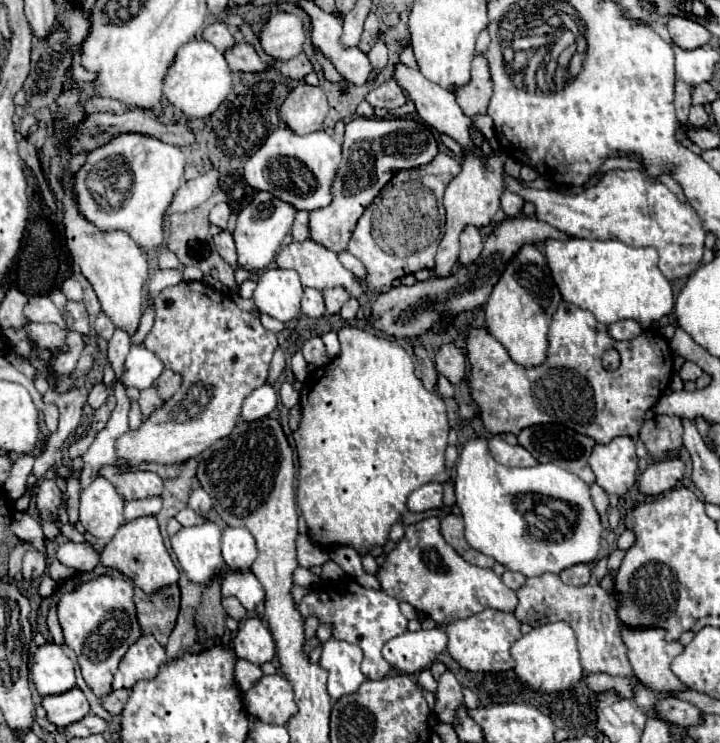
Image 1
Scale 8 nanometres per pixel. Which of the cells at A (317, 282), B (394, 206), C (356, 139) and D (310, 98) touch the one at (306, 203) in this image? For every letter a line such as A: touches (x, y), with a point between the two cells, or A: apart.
A: apart
B: apart
C: touches (332, 182)
D: touches (301, 134)

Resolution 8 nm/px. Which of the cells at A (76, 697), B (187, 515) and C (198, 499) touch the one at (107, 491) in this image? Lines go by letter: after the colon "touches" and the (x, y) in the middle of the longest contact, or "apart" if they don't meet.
A: apart
B: apart
C: apart

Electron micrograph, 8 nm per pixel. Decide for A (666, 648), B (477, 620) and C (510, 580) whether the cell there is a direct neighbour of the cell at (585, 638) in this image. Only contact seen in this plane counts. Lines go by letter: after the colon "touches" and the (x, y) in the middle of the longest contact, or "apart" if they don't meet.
A: touches (630, 663)
B: touches (516, 617)
C: touches (522, 585)

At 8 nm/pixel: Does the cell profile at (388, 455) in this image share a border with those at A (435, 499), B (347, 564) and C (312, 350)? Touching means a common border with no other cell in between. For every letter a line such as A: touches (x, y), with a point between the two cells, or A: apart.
A: touches (418, 487)
B: touches (347, 545)
C: touches (324, 365)

